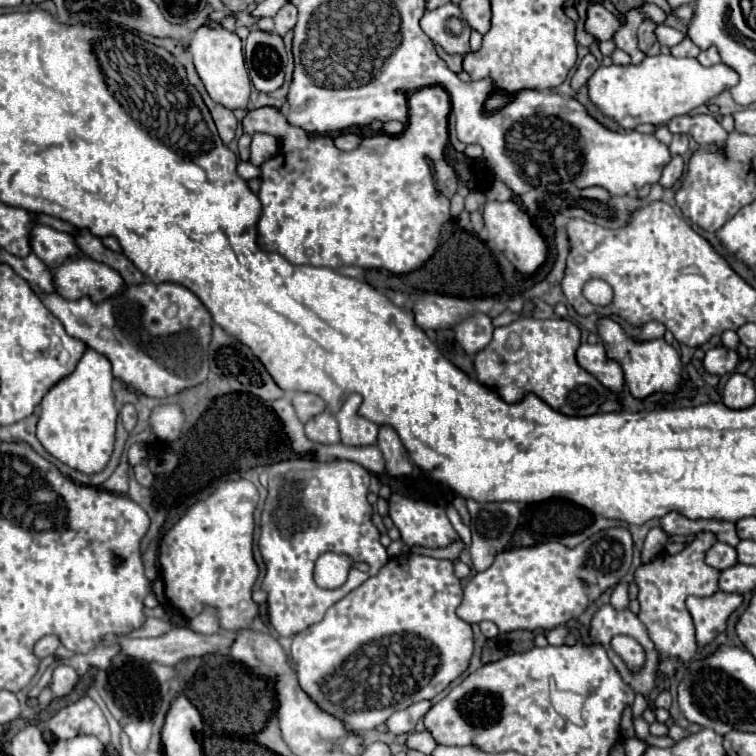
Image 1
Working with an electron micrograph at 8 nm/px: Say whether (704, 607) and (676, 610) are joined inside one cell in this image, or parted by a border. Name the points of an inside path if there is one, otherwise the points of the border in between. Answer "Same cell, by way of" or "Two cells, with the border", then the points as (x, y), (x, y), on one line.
Two cells, with the border (698, 648), (695, 639), (695, 626), (692, 620), (692, 615), (690, 614), (688, 607), (686, 606), (686, 600), (690, 596), (713, 596), (719, 589)

